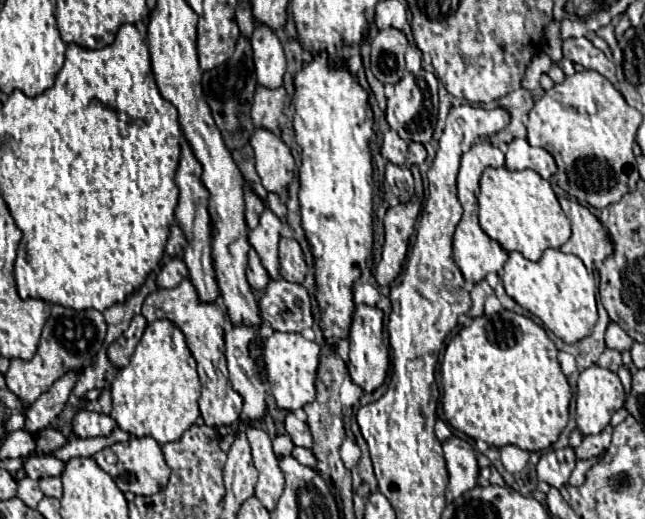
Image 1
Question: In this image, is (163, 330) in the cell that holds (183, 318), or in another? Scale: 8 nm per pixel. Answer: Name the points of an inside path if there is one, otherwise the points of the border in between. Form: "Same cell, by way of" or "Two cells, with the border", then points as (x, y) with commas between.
Two cells, with the border (148, 322), (168, 319), (175, 323), (185, 334), (187, 345), (195, 358), (198, 376), (202, 385), (201, 396), (198, 402)

